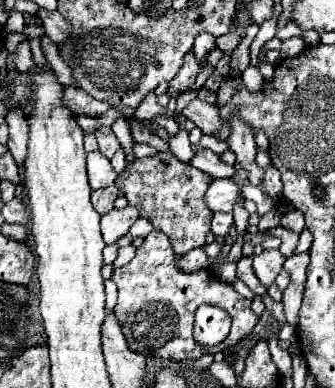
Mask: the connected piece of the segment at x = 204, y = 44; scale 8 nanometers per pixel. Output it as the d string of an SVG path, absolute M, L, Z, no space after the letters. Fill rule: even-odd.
M208 31L198 33L198 37L194 39L194 47L192 47L192 51L196 53L196 59L200 61L214 47L214 43L216 43L216 37L212 37L212 33Z

